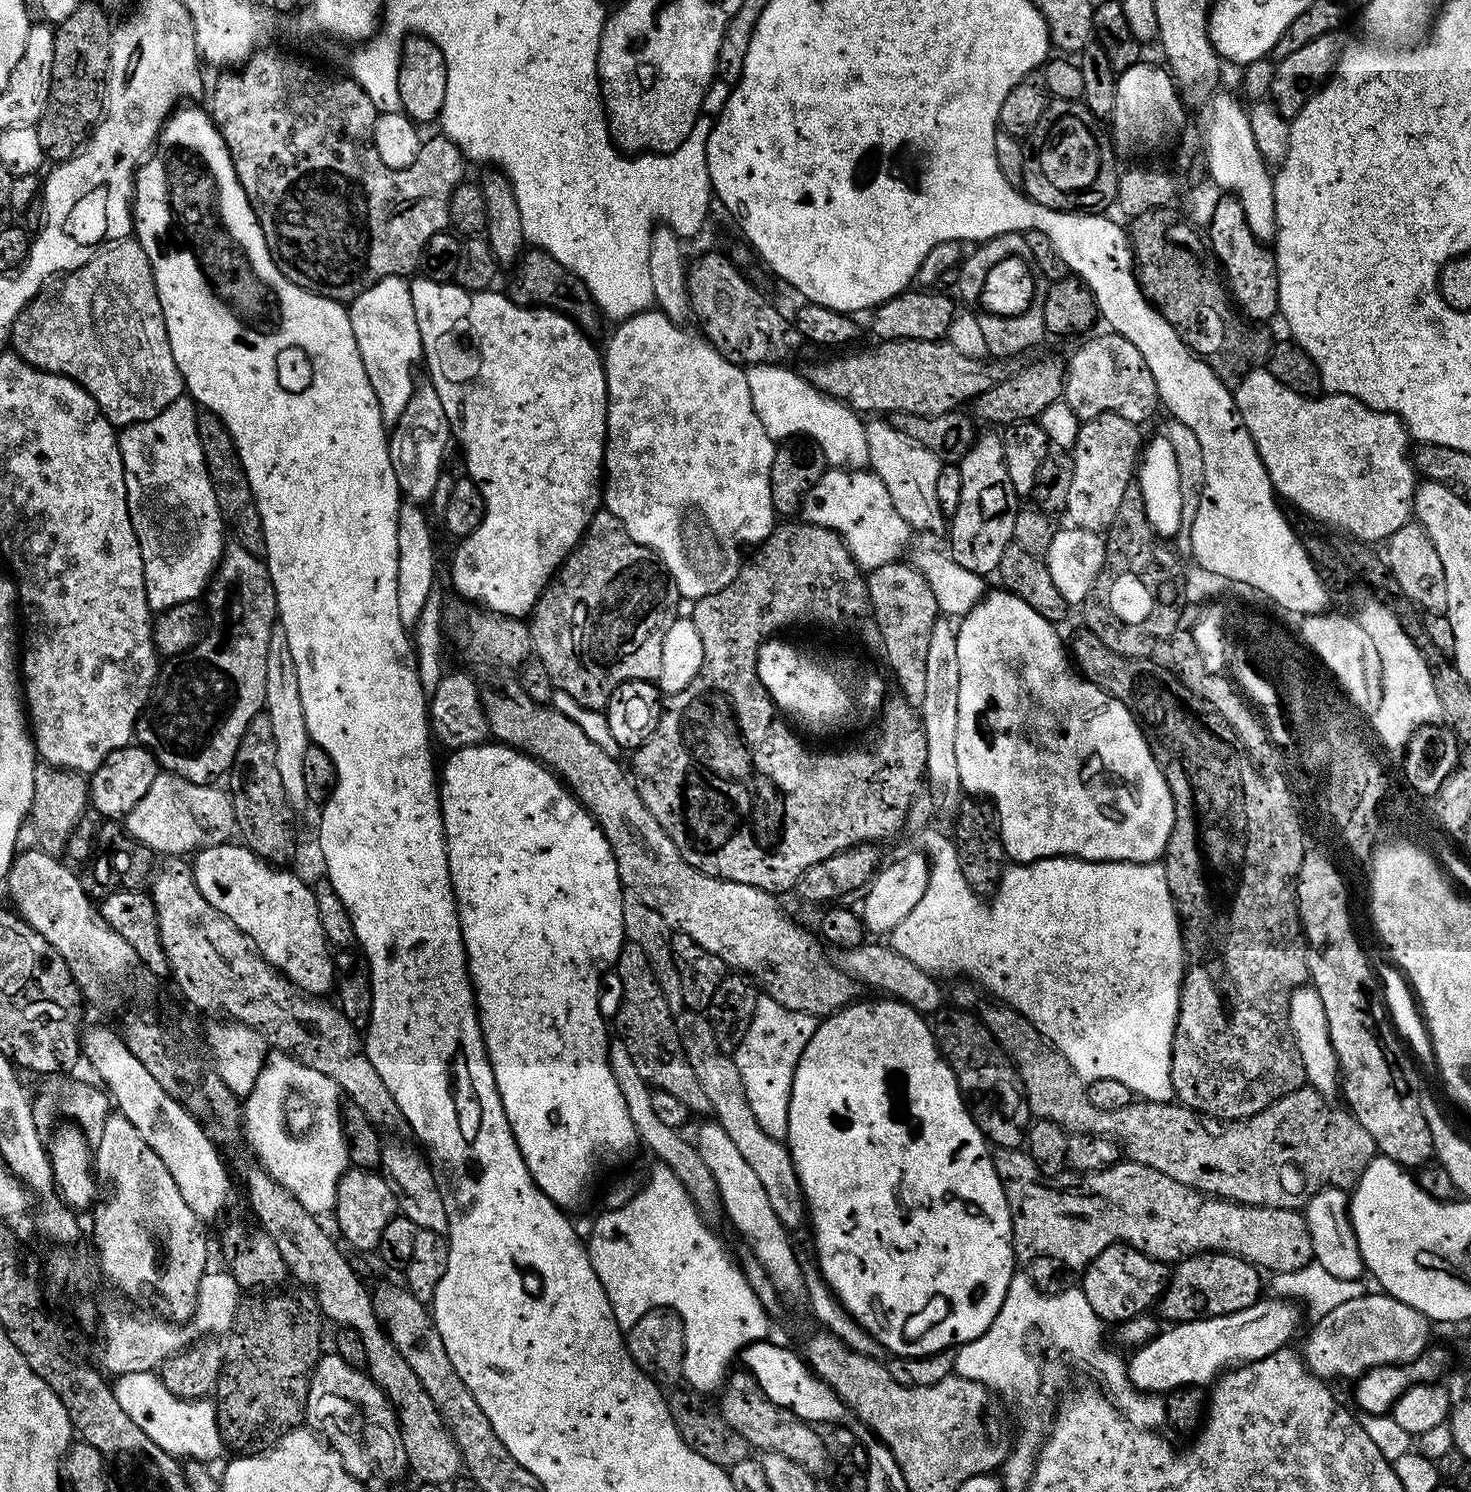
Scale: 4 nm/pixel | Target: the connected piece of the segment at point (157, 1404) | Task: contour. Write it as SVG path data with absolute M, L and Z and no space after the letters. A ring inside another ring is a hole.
M155 1371L119 1374L113 1381L112 1389L130 1420L172 1456L211 1464L226 1452L217 1426L216 1405L211 1399L176 1396L166 1388Z

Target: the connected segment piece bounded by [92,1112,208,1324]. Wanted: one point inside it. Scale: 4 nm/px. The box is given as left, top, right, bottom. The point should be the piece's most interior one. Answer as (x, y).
(144, 1197)

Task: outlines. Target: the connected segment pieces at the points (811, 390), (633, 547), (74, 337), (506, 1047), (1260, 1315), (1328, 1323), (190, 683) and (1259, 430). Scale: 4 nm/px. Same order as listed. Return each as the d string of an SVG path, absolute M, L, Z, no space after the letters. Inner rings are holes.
M783 363L749 364L744 368L744 377L746 386L750 386L750 402L754 402L754 410L772 441L784 442L796 438L788 436L801 432L813 436L815 446L824 453L829 465L863 469L868 464L866 424L851 408L819 392L801 373L799 376L791 372Z
M598 510L588 523L583 538L560 566L555 577L530 613L528 629L532 635L535 659L546 666L546 671L557 689L566 691L582 706L607 709L610 694L627 680L659 681L662 670L662 638L677 620L676 603L682 597L676 591L672 576L656 553L634 542L614 514Z
M135 238L115 240L112 244L105 244L99 252L94 253L90 258L90 262L78 266L56 283L40 291L36 295L36 299L29 302L16 315L16 320L12 323L10 344L25 362L30 366L42 369L44 372L56 372L59 376L65 376L81 384L92 395L94 402L98 402L98 406L103 410L105 418L113 426L127 426L154 418L162 410L166 410L170 406L170 402L174 402L179 396L185 395L184 379L178 370L178 362L174 362L174 350L170 350L170 338L166 334L166 318L162 314L162 302L158 302L158 290L154 286L152 263L150 258L146 258L146 250L142 250L142 246Z
M485 742L483 744L472 744L468 748L458 748L451 753L452 756L445 762L444 768L438 772L438 787L440 789L440 813L444 819L444 845L448 851L448 869L450 870L450 882L456 895L456 909L458 910L458 922L462 930L464 939L464 953L468 956L468 976L472 980L472 991L476 994L476 1010L480 1014L480 1029L484 1035L484 1049L488 1055L488 1061L494 1074L494 1082L498 1086L498 1094L502 1098L502 1110L506 1110L506 1122L510 1122L510 1130L518 1142L518 1150L534 1178L534 1182L546 1194L546 1198L553 1200L559 1208L573 1210L588 1196L588 1191L592 1188L592 1183L596 1180L596 1167L599 1164L616 1164L619 1160L624 1160L635 1148L638 1148L638 1137L634 1130L634 1122L630 1122L630 1113L626 1110L626 1098L622 1096L622 1090L618 1088L618 1082L614 1082L614 1074L608 1065L608 1046L610 1035L608 1028L604 1025L604 1016L600 1013L600 975L604 971L611 969L619 961L620 953L623 952L626 943L624 927L622 926L622 898L625 889L620 882L620 875L614 862L614 854L610 842L602 834L602 830L597 826L596 820L584 809L584 805L576 799L572 789L560 779L556 773L541 764L539 760L527 756L525 752L519 752L517 748L510 748L507 744L499 742Z
M1261 1298L1254 1306L1238 1310L1234 1314L1165 1327L1150 1343L1131 1353L1132 1360L1130 1356L1126 1364L1128 1377L1137 1390L1141 1393L1148 1392L1147 1394L1167 1394L1185 1386L1211 1385L1225 1370L1233 1366L1251 1364L1253 1360L1266 1358L1285 1347L1289 1343L1288 1339L1296 1332L1295 1307L1297 1305L1287 1299Z
M1383 1290L1375 1291L1351 1299L1315 1321L1312 1333L1304 1340L1302 1355L1304 1363L1321 1380L1333 1382L1345 1376L1352 1382L1371 1368L1387 1364L1409 1365L1429 1347L1428 1317Z
M228 542L224 545L224 554L220 557L220 563L216 566L215 579L220 579L220 629L217 632L209 631L193 646L192 651L182 655L171 657L168 664L162 668L162 684L164 688L157 687L152 693L152 699L148 701L139 720L136 721L135 739L144 747L149 748L154 754L157 765L165 772L173 772L176 776L186 778L195 784L211 784L219 781L219 776L231 769L234 762L234 754L238 754L238 742L242 742L242 734L246 734L246 726L250 726L250 718L265 711L264 699L266 698L266 650L270 650L270 634L278 624L276 610L276 591L274 582L268 573L268 565L257 553L243 548L239 542Z
M1257 370L1244 377L1239 384L1235 385L1234 395L1238 410L1242 414L1242 422L1246 426L1246 430L1250 430L1250 434L1254 438L1254 446L1266 466L1268 477L1272 487L1276 490L1277 497L1283 498L1285 501L1288 499L1294 507L1301 508L1306 515L1313 516L1314 519L1321 520L1322 523L1329 524L1332 528L1341 528L1341 533L1365 542L1387 541L1388 537L1395 534L1403 524L1409 523L1413 519L1412 499L1416 493L1418 473L1410 459L1408 430L1395 414L1387 410L1367 408L1366 405L1358 402L1353 396L1338 396L1335 394L1321 394L1315 398L1300 396L1294 390L1282 386L1282 382L1278 382L1266 370Z

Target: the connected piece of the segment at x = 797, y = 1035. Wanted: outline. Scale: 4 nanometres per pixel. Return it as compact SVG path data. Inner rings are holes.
M761 995L756 1001L750 1030L746 1030L746 1038L742 1038L734 1053L750 1109L753 1110L758 1125L772 1139L783 1142L788 1139L790 1090L794 1082L794 1070L798 1066L798 1058L802 1058L802 1050L806 1050L806 1042L810 1042L814 1034L817 1023L817 1017L802 1014L798 1010L786 1010L786 1006Z

